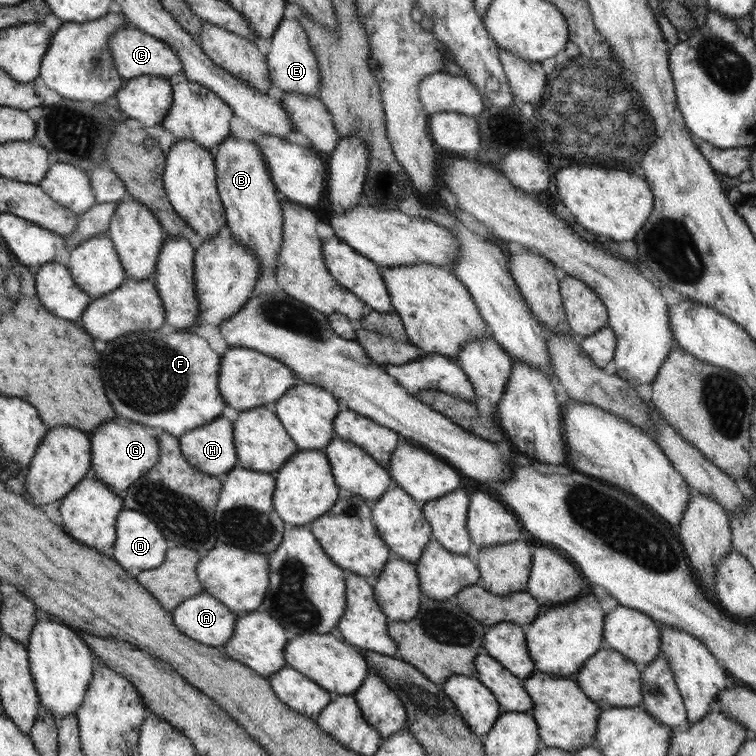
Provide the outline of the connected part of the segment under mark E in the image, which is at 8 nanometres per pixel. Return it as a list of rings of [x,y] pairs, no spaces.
[[[283,18],[274,36],[270,52],[268,52],[268,66],[270,67],[271,84],[280,87],[285,93],[300,93],[319,96],[322,75],[318,57],[312,48],[307,31],[298,19]]]

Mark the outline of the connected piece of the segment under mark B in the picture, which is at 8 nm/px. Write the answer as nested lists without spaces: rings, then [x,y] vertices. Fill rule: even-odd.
[[[227,137],[219,144],[218,152],[214,156],[216,184],[220,200],[224,204],[226,219],[225,225],[232,236],[235,236],[236,243],[242,243],[248,247],[248,251],[256,252],[259,257],[261,275],[276,269],[276,262],[279,260],[279,253],[283,247],[283,205],[276,199],[278,191],[272,181],[270,170],[267,169],[266,158],[263,158],[263,151],[259,149],[258,142],[254,140],[238,141]]]

